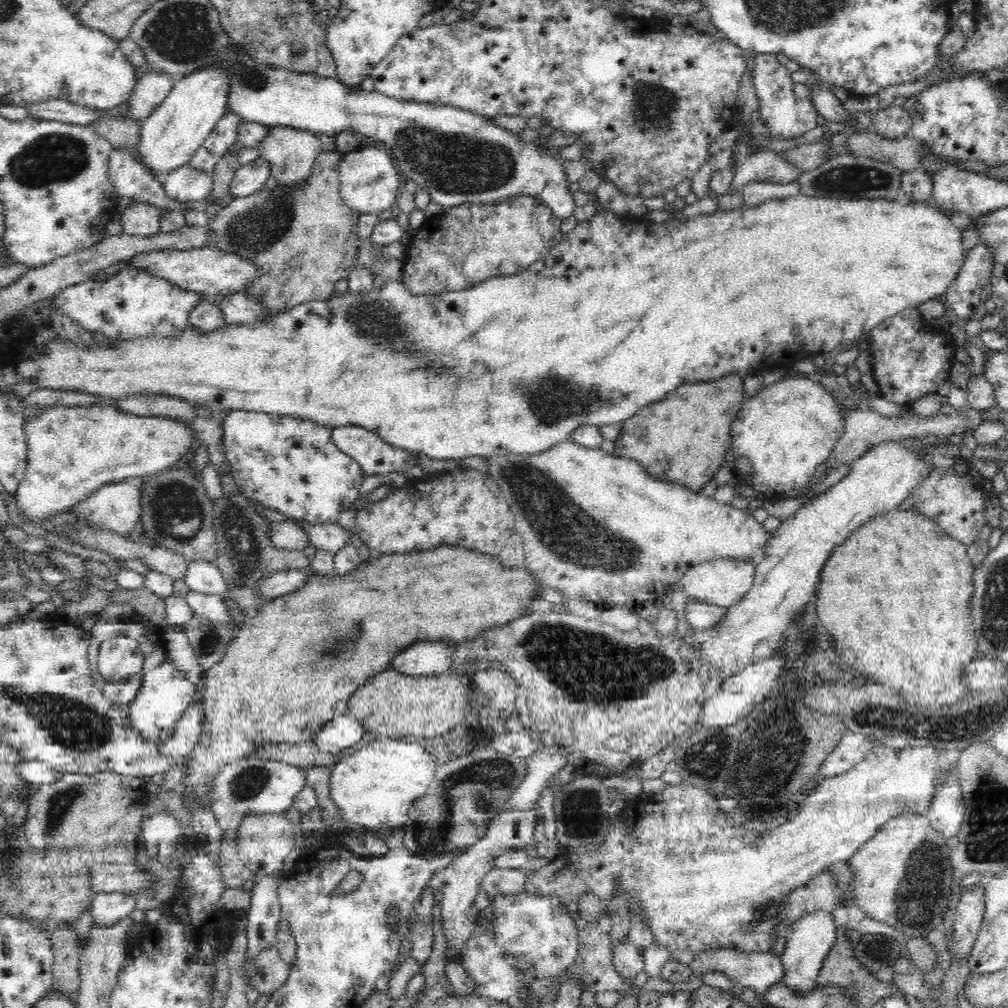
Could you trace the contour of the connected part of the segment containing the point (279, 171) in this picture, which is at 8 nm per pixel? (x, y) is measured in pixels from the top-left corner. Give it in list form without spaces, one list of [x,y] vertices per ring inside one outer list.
[[[276,125],[269,128],[264,140],[260,140],[259,150],[262,159],[270,167],[271,179],[285,189],[304,184],[306,178],[312,172],[316,156],[321,152],[320,145],[320,139],[313,132],[295,129],[290,126]]]

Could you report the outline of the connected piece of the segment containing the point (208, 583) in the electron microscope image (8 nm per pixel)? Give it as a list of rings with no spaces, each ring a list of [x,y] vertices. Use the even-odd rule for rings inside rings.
[[[208,560],[187,562],[184,579],[192,591],[202,594],[225,594],[228,588],[222,571]]]

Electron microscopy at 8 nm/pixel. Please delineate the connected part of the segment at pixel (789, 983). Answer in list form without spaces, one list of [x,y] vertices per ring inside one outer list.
[[[816,911],[805,914],[789,926],[790,934],[786,938],[781,963],[784,969],[782,983],[794,993],[806,996],[816,989],[816,979],[825,956],[836,939],[836,925],[831,913]]]

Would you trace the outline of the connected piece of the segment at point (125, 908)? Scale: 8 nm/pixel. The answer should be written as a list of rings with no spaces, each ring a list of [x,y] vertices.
[[[100,892],[95,896],[90,911],[94,923],[111,927],[128,917],[136,909],[136,903],[135,898],[121,892]]]

